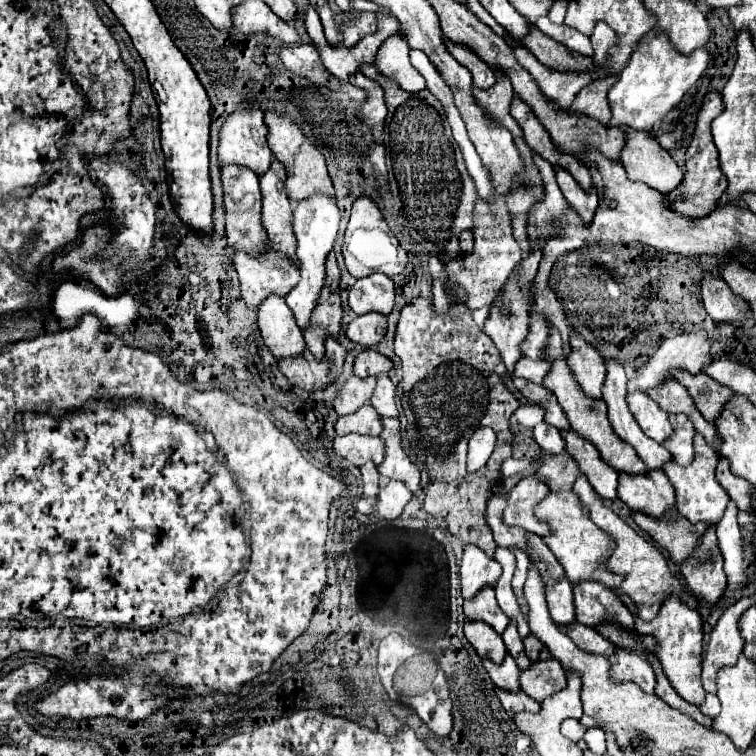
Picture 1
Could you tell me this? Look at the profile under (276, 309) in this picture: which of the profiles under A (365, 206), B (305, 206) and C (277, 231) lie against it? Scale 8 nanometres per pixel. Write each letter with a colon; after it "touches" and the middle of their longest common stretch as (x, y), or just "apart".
A: apart
B: touches (292, 312)
C: apart

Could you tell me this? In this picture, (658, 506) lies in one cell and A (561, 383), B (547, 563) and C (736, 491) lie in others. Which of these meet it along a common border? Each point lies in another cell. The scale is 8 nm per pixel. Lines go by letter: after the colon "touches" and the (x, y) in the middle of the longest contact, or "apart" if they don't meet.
A: touches (638, 476)
B: apart
C: apart

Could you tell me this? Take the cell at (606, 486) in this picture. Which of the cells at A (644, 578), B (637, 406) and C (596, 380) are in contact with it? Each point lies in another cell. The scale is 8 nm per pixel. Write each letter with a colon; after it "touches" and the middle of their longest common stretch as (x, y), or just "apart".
A: touches (590, 485)
B: apart
C: apart

